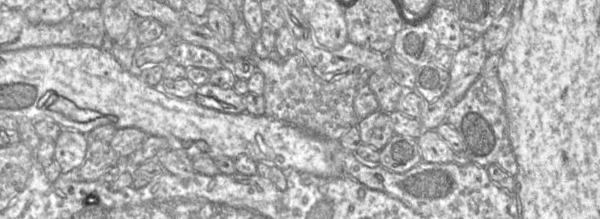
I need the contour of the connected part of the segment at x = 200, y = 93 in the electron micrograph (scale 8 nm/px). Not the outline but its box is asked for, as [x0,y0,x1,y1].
[193,83,245,114]

